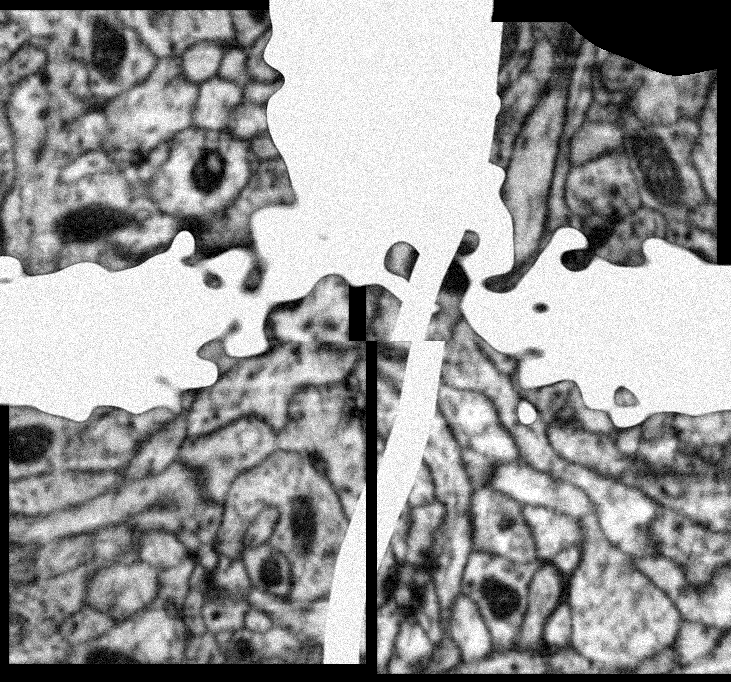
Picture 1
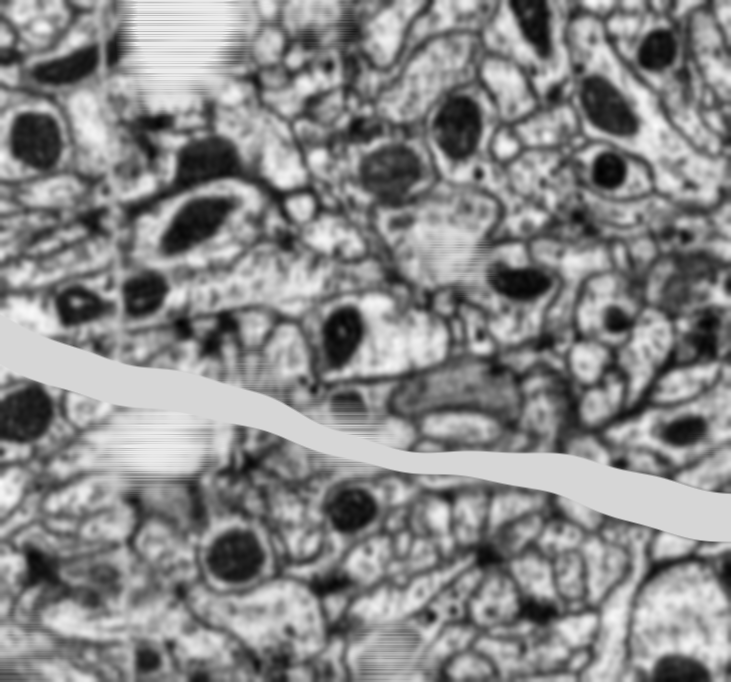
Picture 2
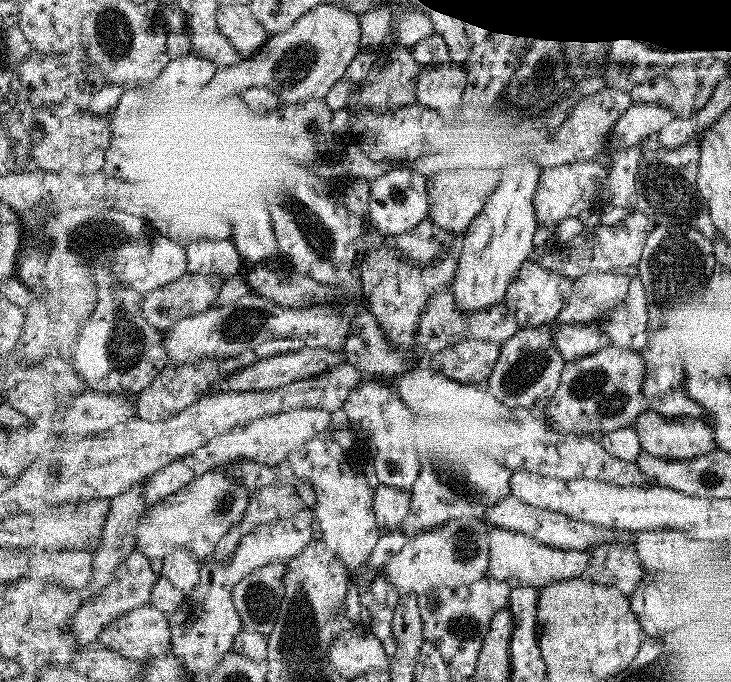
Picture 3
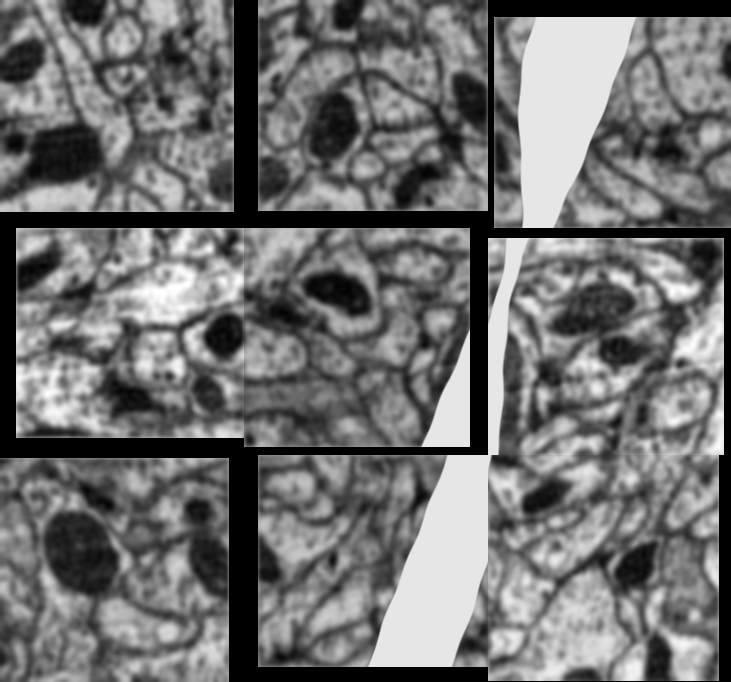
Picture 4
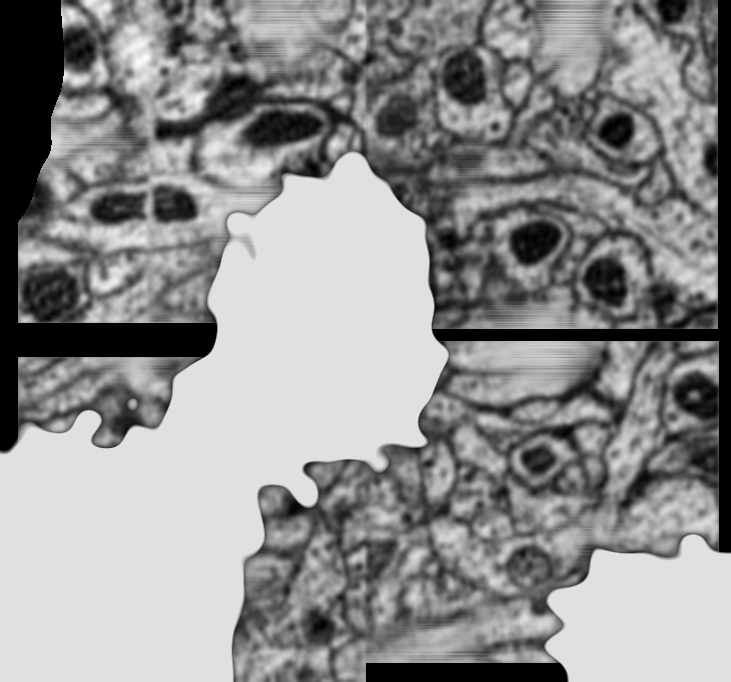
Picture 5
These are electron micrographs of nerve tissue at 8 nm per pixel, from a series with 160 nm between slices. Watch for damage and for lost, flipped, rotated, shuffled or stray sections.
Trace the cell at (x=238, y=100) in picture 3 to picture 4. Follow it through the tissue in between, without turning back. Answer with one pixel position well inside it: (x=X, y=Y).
(x=126, y=38)

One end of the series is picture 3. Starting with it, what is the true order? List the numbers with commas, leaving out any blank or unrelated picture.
3, 1, 5, 2, 4

